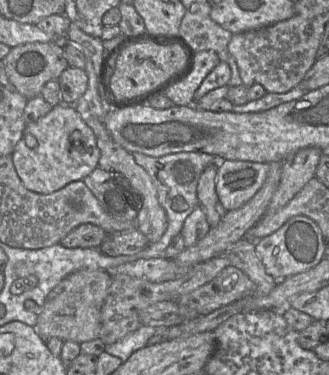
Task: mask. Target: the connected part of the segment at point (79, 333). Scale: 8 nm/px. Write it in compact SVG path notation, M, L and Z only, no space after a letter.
M82 269L70 273L50 291L33 328L44 341L56 337L82 343L99 338L100 311L112 280L113 277L104 269Z

